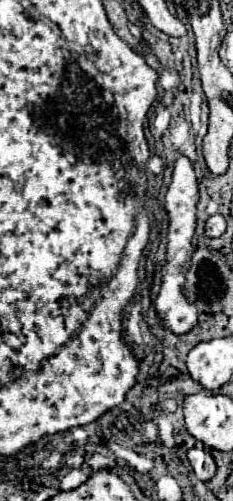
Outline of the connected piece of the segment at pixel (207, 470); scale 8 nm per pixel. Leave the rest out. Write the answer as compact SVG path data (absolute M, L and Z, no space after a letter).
M195 446L187 452L187 458L191 462L191 468L195 472L195 476L201 480L201 482L207 482L215 476L215 470L217 470L217 464L213 460L213 456L203 448L203 446Z

